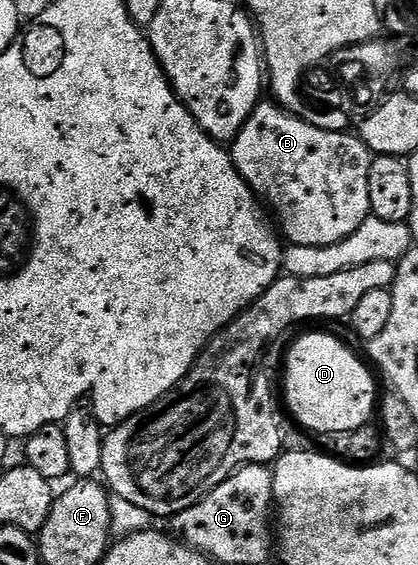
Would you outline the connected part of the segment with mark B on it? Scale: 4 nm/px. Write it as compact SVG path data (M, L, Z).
M262 100L254 107L254 110L248 116L248 120L240 128L238 135L234 137L234 141L229 147L228 153L231 162L234 163L235 168L240 172L240 176L243 180L250 185L250 189L254 191L255 195L257 195L263 203L265 203L268 210L268 205L270 205L270 210L274 213L275 218L273 218L273 221L280 231L281 237L291 246L320 248L321 246L327 246L328 244L336 244L340 240L344 240L350 236L352 232L356 232L356 228L360 228L360 224L364 224L364 220L371 217L370 201L368 200L368 172L370 171L372 155L370 149L362 143L361 137L359 137L357 133L328 132L324 128L316 128L312 124L300 120L295 114L290 114L286 110L283 110L277 102L273 100L267 100L267 102L266 100Z

